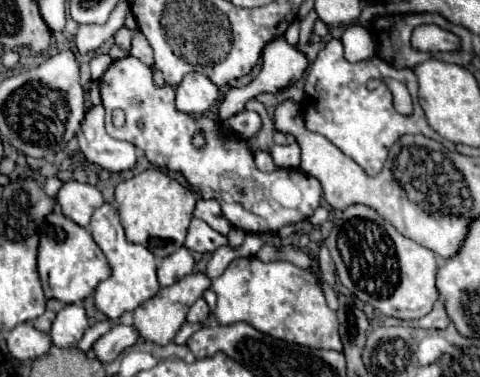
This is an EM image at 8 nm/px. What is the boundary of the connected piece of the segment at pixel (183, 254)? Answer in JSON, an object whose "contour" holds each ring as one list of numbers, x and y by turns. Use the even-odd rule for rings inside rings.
{"contour":[[186,247,164,257,158,265,158,281,162,287,174,285,178,279,190,275,194,269,194,259]]}

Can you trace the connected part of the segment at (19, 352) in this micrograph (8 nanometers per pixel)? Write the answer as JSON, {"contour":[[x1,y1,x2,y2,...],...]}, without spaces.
{"contour":[[32,323,16,325,8,335,8,349,20,361,36,359,36,357,48,353,50,347,52,347,50,335,34,329]]}

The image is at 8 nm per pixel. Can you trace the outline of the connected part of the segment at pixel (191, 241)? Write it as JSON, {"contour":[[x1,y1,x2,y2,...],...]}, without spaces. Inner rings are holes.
{"contour":[[192,219,190,227,188,227,188,235,186,235,184,245,186,245,190,251,212,253,212,251,216,251,218,247,228,245,228,241,226,241,224,235,216,233,214,229,210,229,204,221]]}

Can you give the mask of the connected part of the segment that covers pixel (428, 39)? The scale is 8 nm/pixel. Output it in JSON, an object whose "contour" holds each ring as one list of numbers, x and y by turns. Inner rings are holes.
{"contour":[[422,25,412,33,412,45,420,51,454,51,458,49,458,37,436,27,436,25]]}

